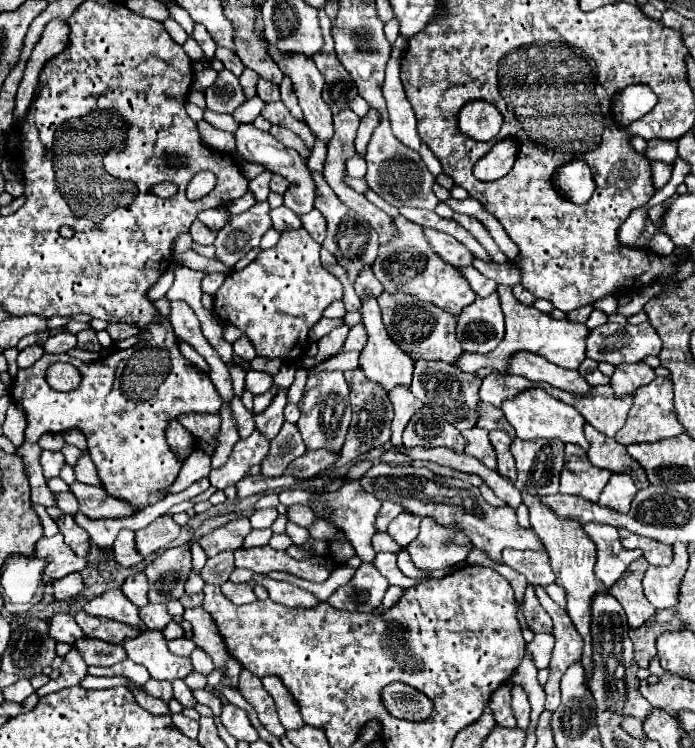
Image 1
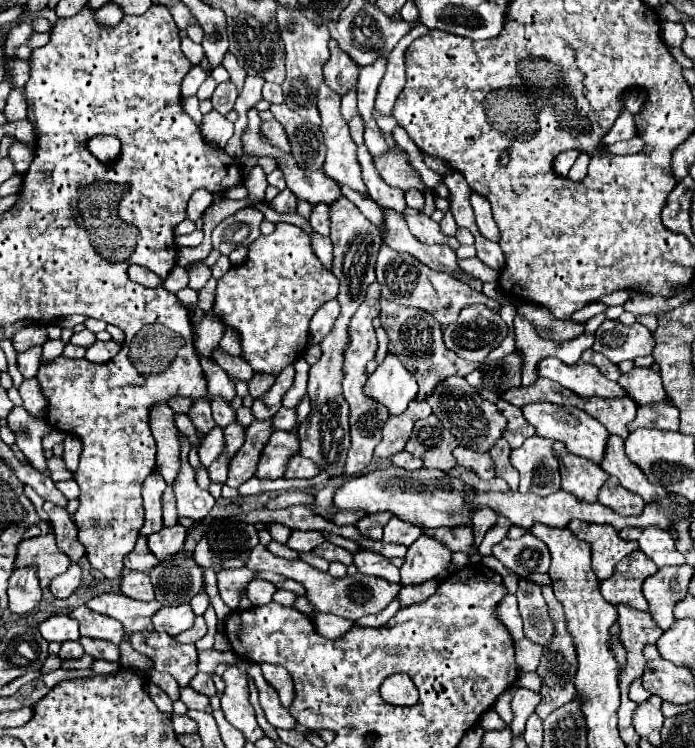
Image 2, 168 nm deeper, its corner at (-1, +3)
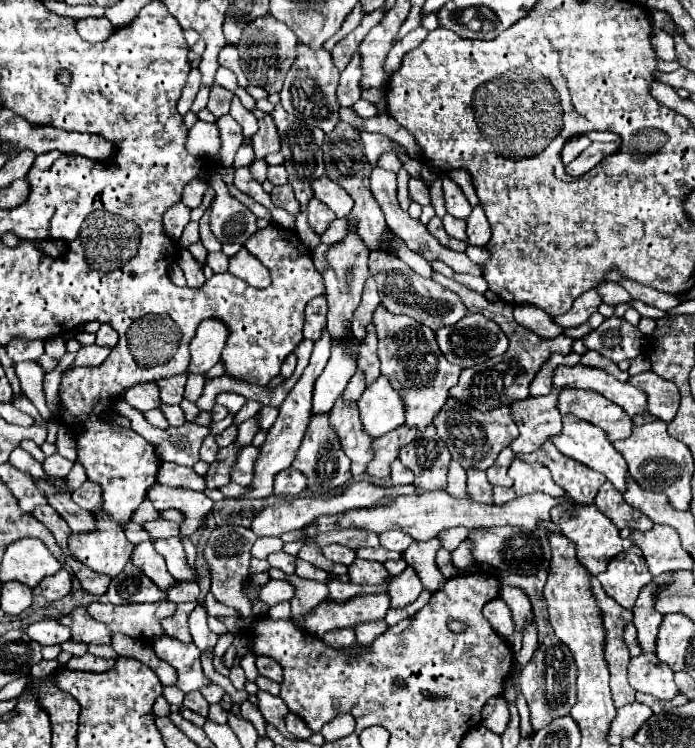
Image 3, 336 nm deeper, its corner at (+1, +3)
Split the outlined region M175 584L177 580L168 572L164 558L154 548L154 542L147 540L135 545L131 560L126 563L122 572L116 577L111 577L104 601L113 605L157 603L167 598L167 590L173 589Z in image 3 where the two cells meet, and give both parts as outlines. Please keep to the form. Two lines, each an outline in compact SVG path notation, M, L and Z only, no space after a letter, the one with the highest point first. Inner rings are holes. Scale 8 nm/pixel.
M147 540L135 545L131 560L133 565L141 569L146 577L158 586L158 589L167 592L177 584L175 577L168 572L164 558L154 548L153 541Z
M129 560L122 572L111 577L104 601L113 605L134 605L157 603L165 598L167 592L158 589L158 586Z

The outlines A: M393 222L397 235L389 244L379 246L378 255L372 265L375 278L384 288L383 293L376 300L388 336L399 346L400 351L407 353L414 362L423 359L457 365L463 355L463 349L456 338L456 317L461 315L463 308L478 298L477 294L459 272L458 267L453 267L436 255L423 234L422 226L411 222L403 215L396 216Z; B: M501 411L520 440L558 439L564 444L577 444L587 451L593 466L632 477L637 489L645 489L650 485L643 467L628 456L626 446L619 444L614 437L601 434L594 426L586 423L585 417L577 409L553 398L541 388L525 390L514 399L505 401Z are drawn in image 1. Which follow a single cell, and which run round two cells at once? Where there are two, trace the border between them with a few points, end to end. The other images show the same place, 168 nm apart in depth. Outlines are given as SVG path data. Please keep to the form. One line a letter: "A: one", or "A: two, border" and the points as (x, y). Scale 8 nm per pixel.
A: two, border (384, 291), (405, 290), (423, 302), (432, 303), (456, 316)
B: two, border (586, 423), (583, 426), (583, 432), (589, 444), (587, 451)

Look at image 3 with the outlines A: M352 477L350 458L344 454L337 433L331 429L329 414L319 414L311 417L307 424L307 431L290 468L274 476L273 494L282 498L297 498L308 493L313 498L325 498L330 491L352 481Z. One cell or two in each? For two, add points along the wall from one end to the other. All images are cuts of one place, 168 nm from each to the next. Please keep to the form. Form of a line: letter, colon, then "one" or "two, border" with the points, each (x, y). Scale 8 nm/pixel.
A: two, border (291, 466), (305, 478), (306, 492)

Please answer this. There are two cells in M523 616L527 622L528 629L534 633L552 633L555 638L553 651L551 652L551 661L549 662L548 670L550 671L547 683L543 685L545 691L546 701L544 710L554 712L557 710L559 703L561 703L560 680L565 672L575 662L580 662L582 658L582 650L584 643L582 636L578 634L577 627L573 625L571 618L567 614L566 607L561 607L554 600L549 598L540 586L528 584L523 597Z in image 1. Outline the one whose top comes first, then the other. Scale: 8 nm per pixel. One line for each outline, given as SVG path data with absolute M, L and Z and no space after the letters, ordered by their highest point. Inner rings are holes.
M528 584L523 597L523 616L528 629L534 633L552 633L552 618L541 606L534 585Z
M534 586L534 588L541 606L551 616L553 624L552 634L555 638L555 644L548 666L549 679L543 685L543 691L546 695L544 710L554 712L561 703L560 680L572 664L580 662L584 643L582 636L578 634L577 627L569 618L566 607L561 607L554 600L551 600L542 587Z

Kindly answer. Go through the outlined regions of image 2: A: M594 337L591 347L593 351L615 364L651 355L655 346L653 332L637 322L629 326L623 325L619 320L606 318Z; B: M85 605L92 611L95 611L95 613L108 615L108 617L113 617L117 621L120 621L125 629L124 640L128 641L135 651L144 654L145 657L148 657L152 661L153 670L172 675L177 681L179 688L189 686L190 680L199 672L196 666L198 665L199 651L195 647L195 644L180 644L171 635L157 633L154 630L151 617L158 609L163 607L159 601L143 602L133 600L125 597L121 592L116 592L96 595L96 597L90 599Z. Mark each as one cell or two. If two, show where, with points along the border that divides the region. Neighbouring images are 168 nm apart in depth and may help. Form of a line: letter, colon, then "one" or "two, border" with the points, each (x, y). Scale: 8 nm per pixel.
A: one
B: two, border (153, 630), (136, 631), (125, 636)

